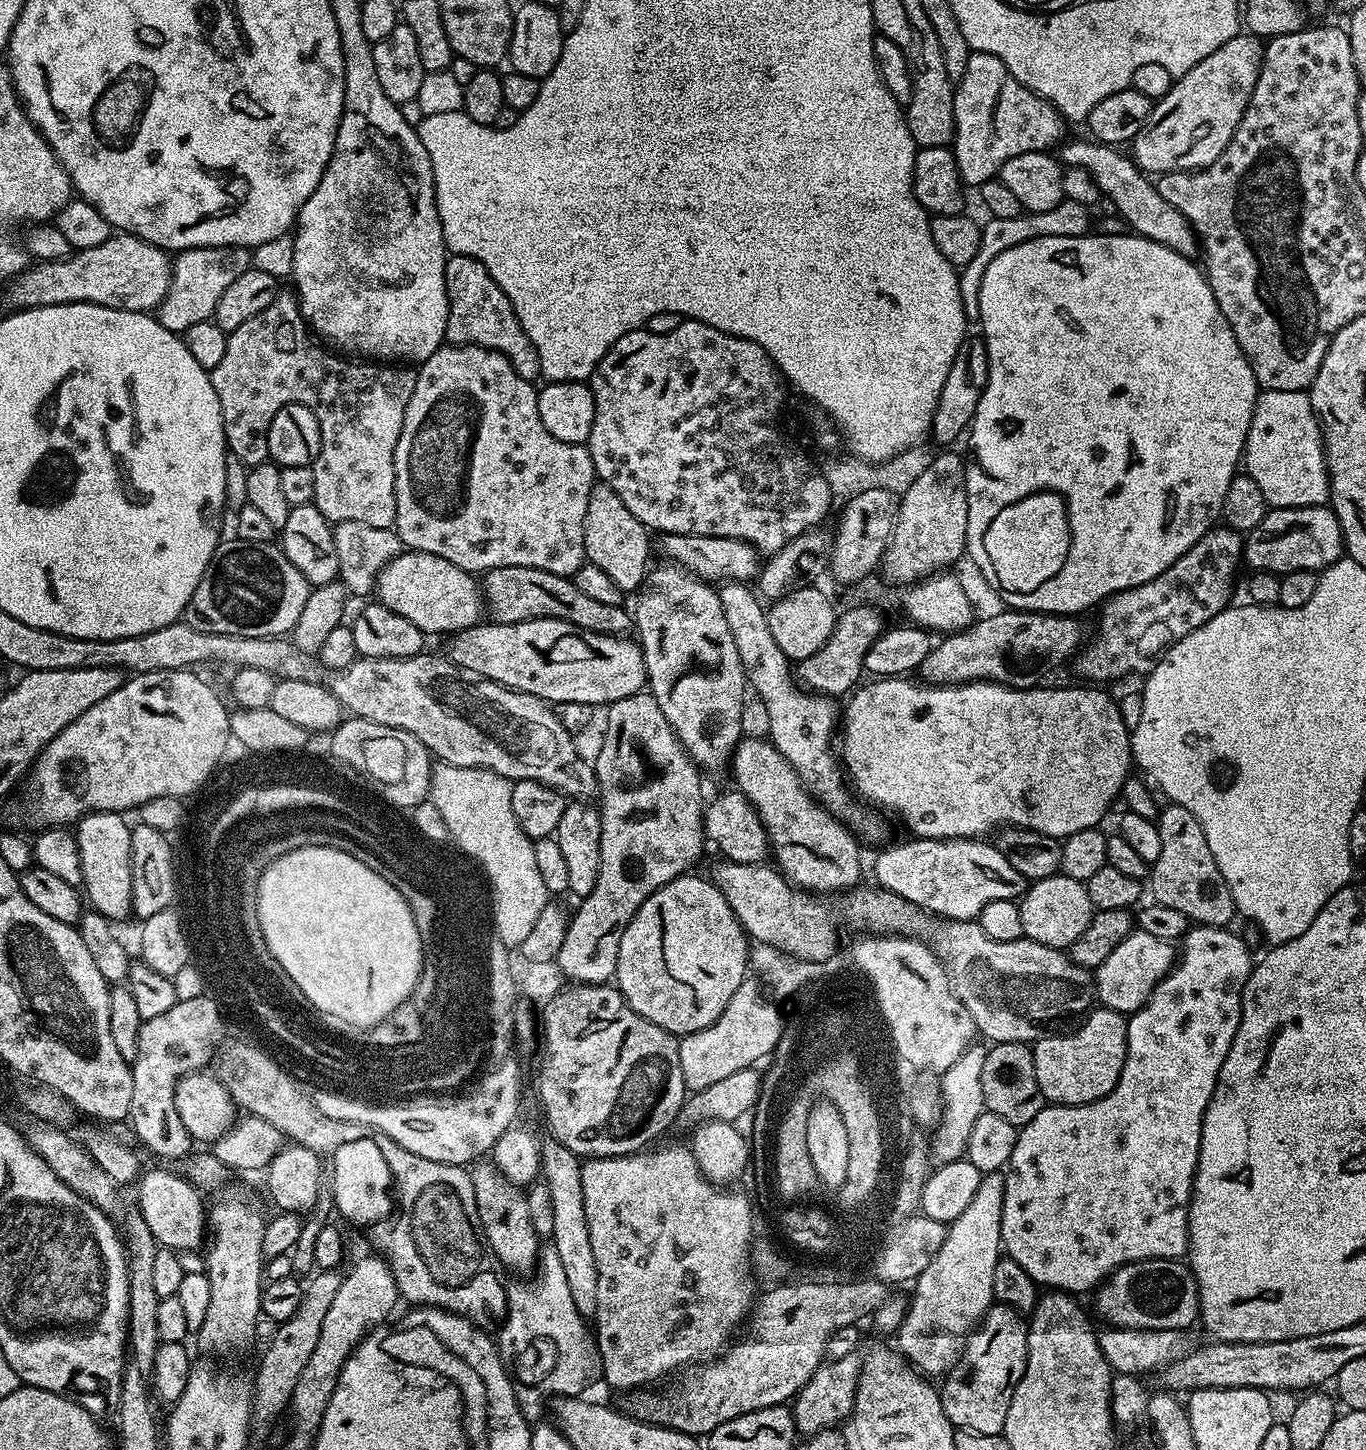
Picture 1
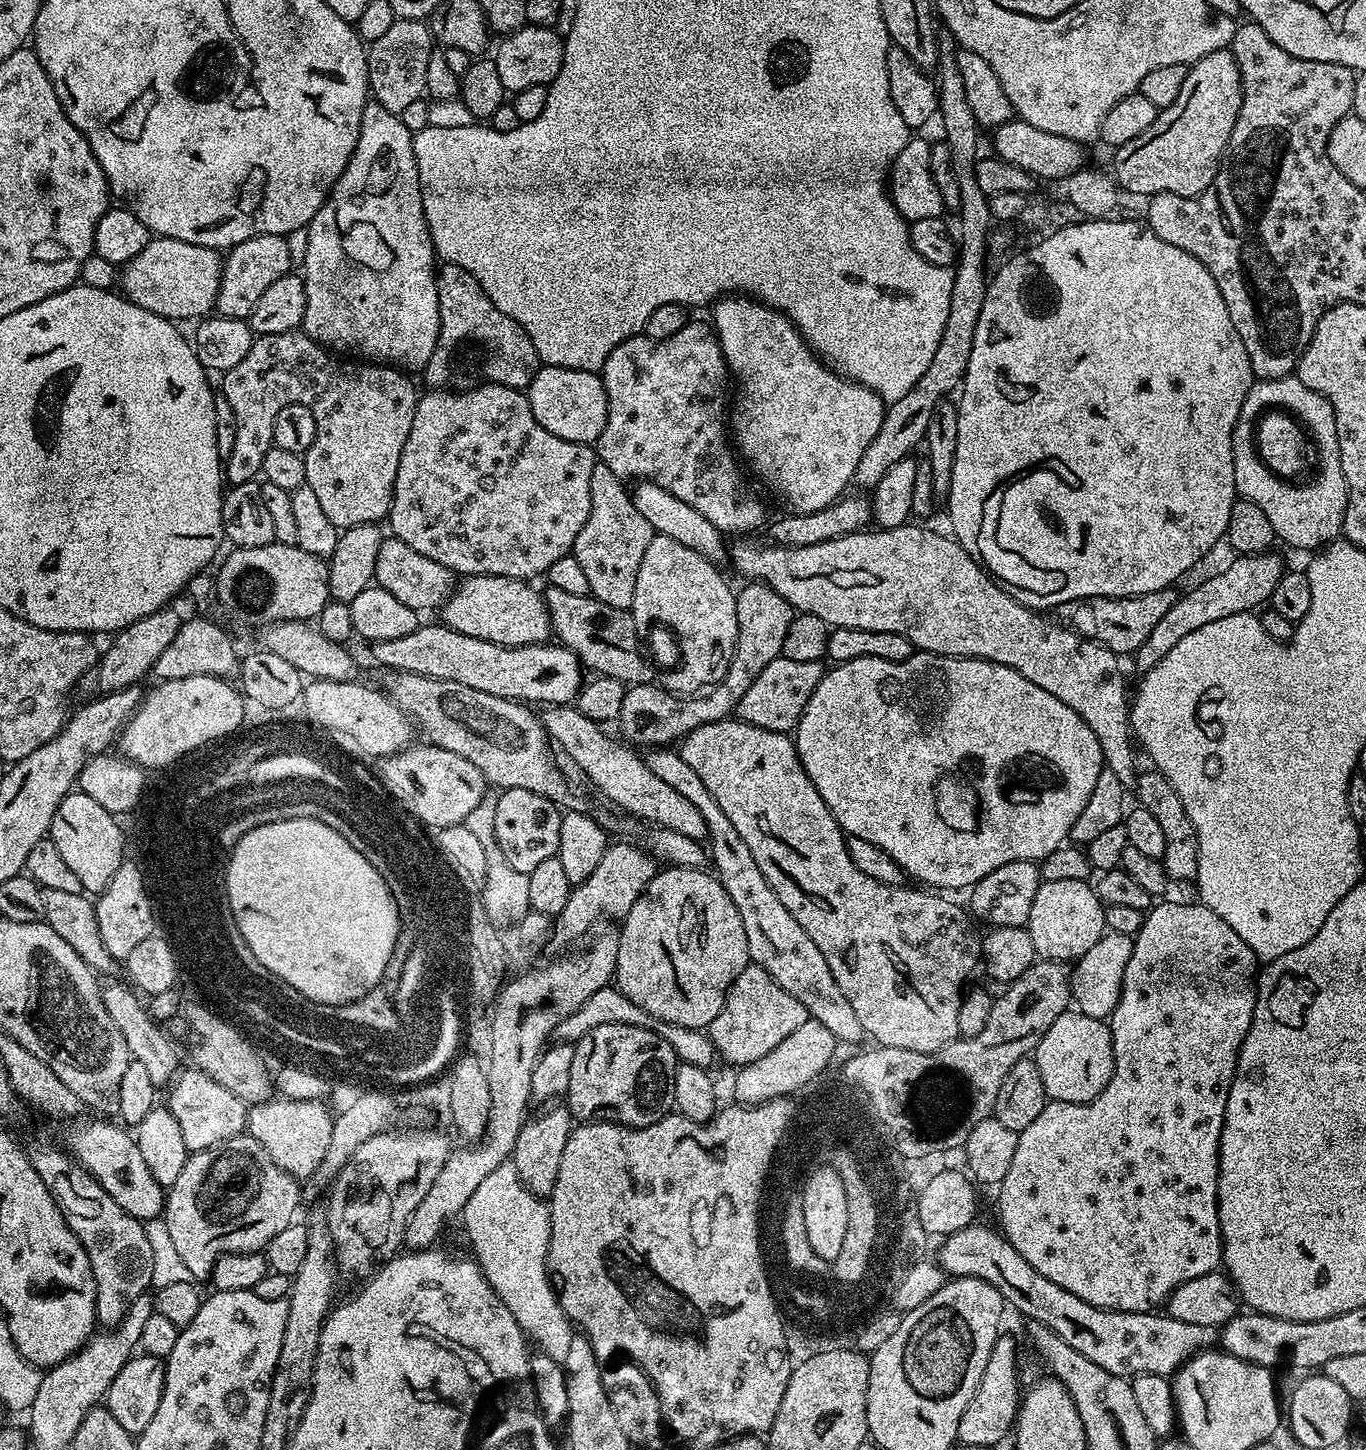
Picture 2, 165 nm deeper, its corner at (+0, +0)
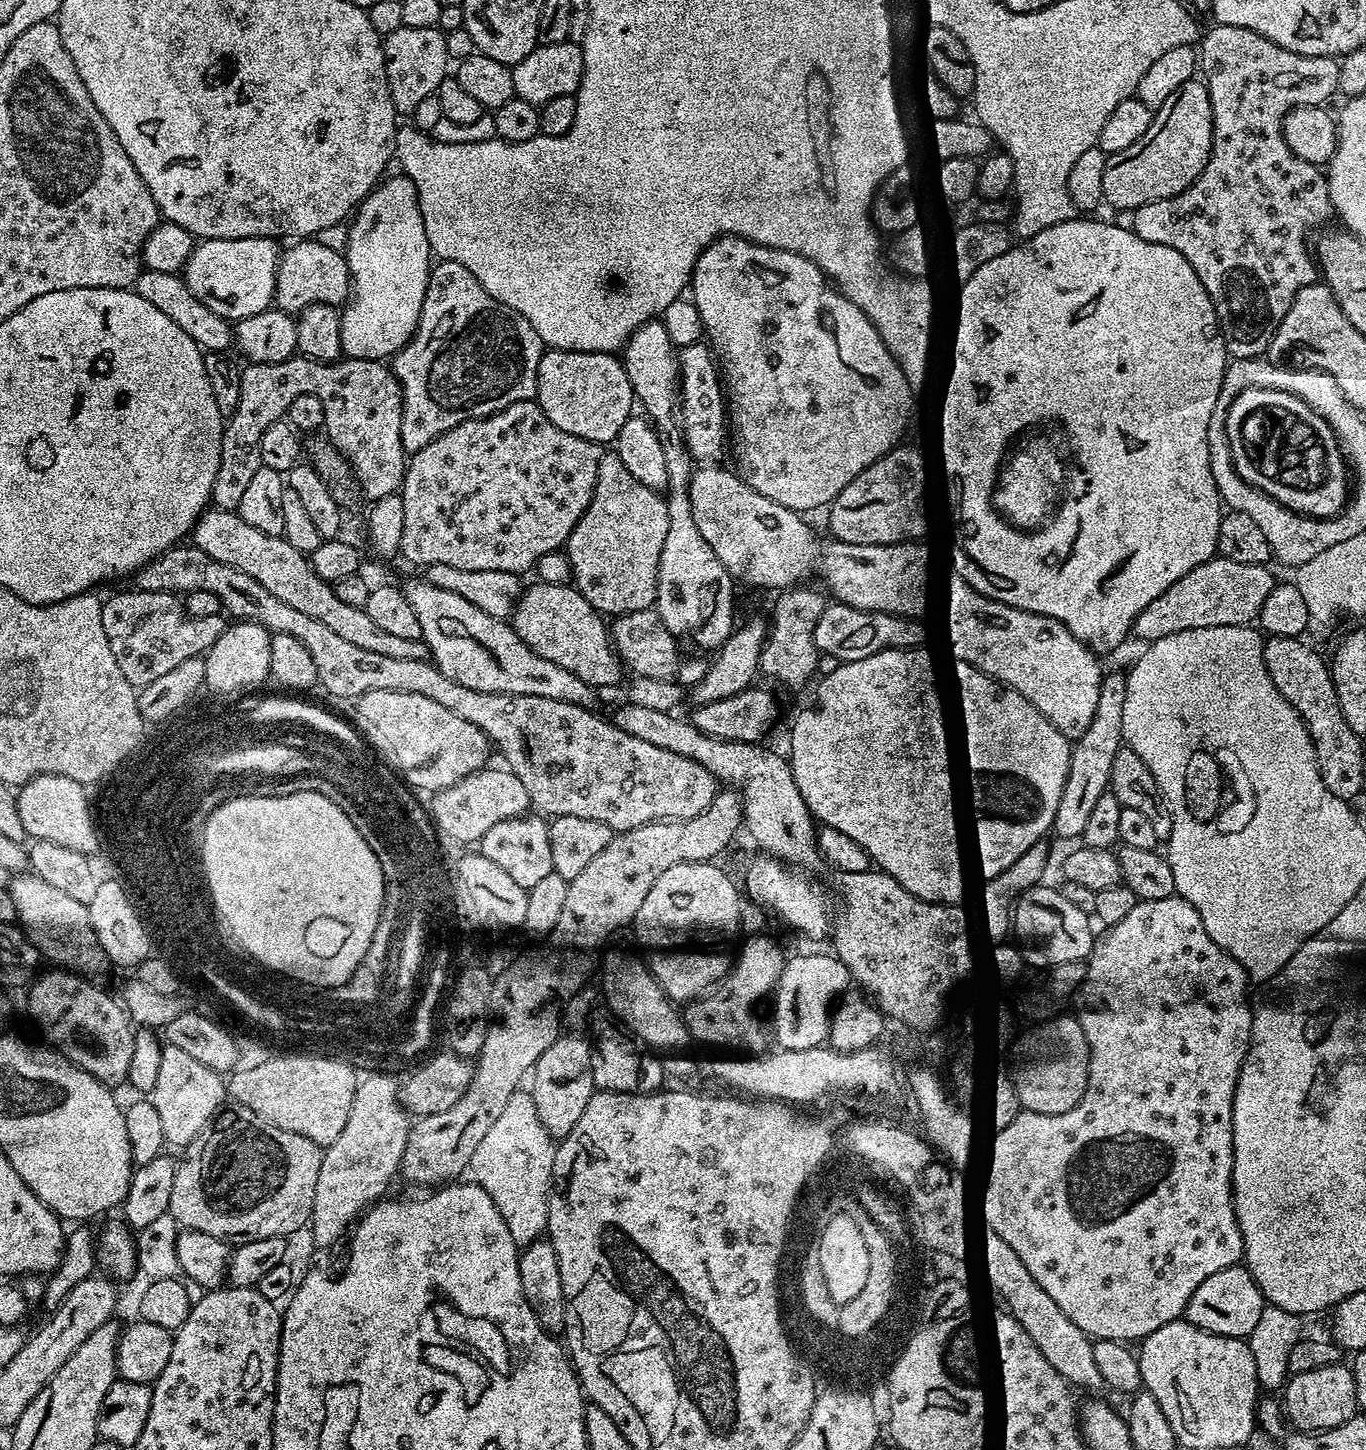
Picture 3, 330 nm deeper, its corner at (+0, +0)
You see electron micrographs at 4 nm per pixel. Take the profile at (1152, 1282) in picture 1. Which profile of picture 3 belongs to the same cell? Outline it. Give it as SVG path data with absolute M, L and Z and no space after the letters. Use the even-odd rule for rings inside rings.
M1237 1266L1218 1270L1218 1274L1212 1274L1202 1284L1195 1298L1188 1304L1186 1319L1208 1332L1248 1338L1258 1326L1258 1322L1262 1322L1265 1307L1266 1297L1260 1281L1247 1267Z

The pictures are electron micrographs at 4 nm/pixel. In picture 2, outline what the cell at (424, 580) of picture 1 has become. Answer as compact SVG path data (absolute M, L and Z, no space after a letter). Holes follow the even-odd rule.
M501 576L463 577L439 609L439 619L455 632L502 646L517 648L527 644L543 644L553 635L552 623L543 595L539 591L536 593L532 586L527 580Z

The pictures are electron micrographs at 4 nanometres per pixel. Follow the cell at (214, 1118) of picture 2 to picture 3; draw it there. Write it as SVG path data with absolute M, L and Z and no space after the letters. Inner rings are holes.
M168 1044L164 1047L158 1079L150 1093L150 1101L158 1110L162 1134L169 1145L189 1144L210 1123L213 1116L221 1111L225 1103L223 1100L226 1100L226 1080L221 1073L210 1070L210 1066L202 1066L202 1062L178 1050L178 1046Z

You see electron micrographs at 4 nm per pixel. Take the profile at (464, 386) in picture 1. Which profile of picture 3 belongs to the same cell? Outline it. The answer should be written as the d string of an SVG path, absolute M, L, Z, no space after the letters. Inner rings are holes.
M532 398L514 402L492 416L479 416L477 420L462 422L446 430L426 446L422 446L422 450L411 453L407 457L404 481L401 482L398 493L402 502L402 542L399 555L405 556L412 564L421 564L421 566L441 564L454 566L454 570L502 570L524 574L527 568L528 571L535 569L538 558L542 558L542 554L561 551L567 545L574 526L582 518L586 506L590 504L601 455L601 445L590 442L586 438L578 438L574 434L566 434L566 430L558 430L558 426L548 421Z

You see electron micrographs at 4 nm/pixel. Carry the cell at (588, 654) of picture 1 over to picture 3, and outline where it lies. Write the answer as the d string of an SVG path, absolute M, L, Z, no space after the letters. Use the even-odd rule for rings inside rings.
M205 510L201 512L200 519L192 527L190 533L191 543L202 554L214 558L214 562L222 562L226 566L234 566L234 570L242 570L242 574L250 574L258 586L266 586L274 598L286 602L286 606L322 622L322 626L338 634L345 642L358 646L362 650L374 650L374 654L382 654L385 658L412 658L425 659L426 649L420 640L397 638L394 634L386 634L386 630L378 630L370 616L362 608L346 606L334 594L332 584L325 582L310 565L307 555L294 546L286 543L283 535L267 536L254 526L246 526L242 518L235 512L222 512L219 510Z

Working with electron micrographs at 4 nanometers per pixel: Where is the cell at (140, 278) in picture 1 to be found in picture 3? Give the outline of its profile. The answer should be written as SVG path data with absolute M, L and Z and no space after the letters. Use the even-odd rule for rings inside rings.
M270 236L200 240L182 269L184 285L202 304L223 320L235 322L269 311L276 288L277 241Z

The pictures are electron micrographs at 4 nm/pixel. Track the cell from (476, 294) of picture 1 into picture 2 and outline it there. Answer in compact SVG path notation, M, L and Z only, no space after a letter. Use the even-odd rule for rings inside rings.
M441 263L436 274L438 290L438 346L430 354L430 362L422 370L422 377L432 390L463 390L474 382L501 384L527 389L536 369L541 367L540 355L530 342L530 334L514 322L510 314L502 314L482 290L478 278L462 266Z

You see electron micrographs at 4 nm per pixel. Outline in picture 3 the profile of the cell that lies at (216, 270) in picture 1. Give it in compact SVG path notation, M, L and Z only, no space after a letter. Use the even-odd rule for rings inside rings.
M300 238L279 253L276 263L274 304L281 312L298 314L311 304L340 306L350 295L348 264L343 255L328 244L319 244L316 238Z

